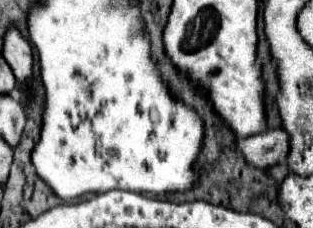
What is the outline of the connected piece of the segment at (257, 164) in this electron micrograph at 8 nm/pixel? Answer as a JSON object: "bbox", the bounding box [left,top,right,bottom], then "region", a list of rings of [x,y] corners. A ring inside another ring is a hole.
{"bbox":[238,130,288,168],"region":[[[266,130],[248,138],[238,138],[238,154],[254,168],[270,168],[284,160],[288,150],[288,134],[284,130]]]}

